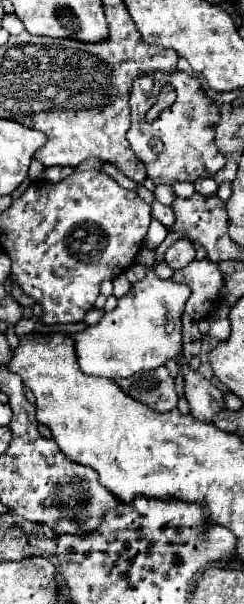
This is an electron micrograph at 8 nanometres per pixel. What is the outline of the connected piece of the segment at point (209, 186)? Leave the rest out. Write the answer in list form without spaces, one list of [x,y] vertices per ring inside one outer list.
[[[201,178],[194,183],[196,191],[202,195],[216,195],[219,185],[213,178]]]

